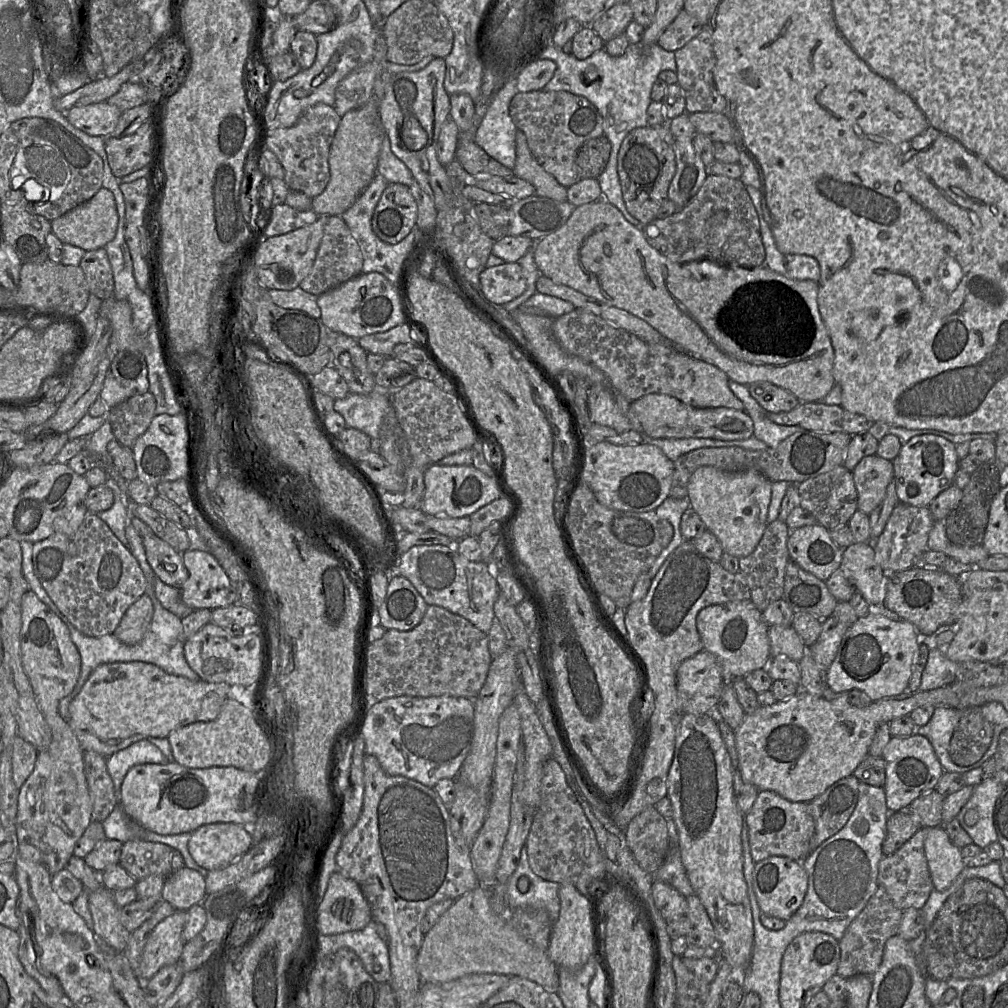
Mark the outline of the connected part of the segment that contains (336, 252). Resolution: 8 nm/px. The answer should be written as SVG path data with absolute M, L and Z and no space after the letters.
M331 215L325 224L313 267L299 287L305 292L319 296L361 274L362 266L363 255L349 227L341 216Z

